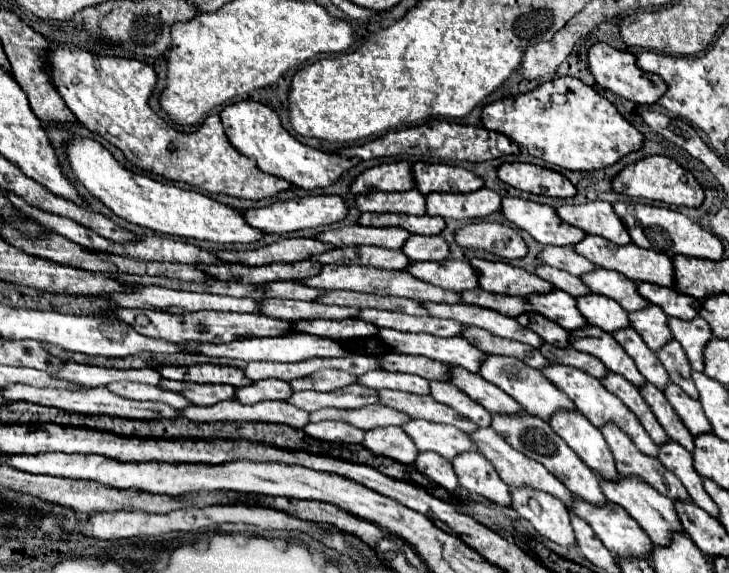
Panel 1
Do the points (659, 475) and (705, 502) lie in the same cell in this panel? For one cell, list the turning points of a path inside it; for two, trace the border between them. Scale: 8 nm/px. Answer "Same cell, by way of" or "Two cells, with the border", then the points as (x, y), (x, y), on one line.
Two cells, with the border (658, 457), (663, 466), (670, 470), (678, 478), (678, 481), (682, 482), (682, 485), (686, 488), (686, 493), (689, 493), (691, 497), (691, 501)

